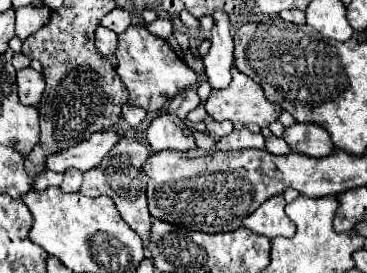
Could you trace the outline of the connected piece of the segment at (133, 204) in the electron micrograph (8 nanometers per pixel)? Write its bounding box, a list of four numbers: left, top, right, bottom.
[80,135,152,245]

